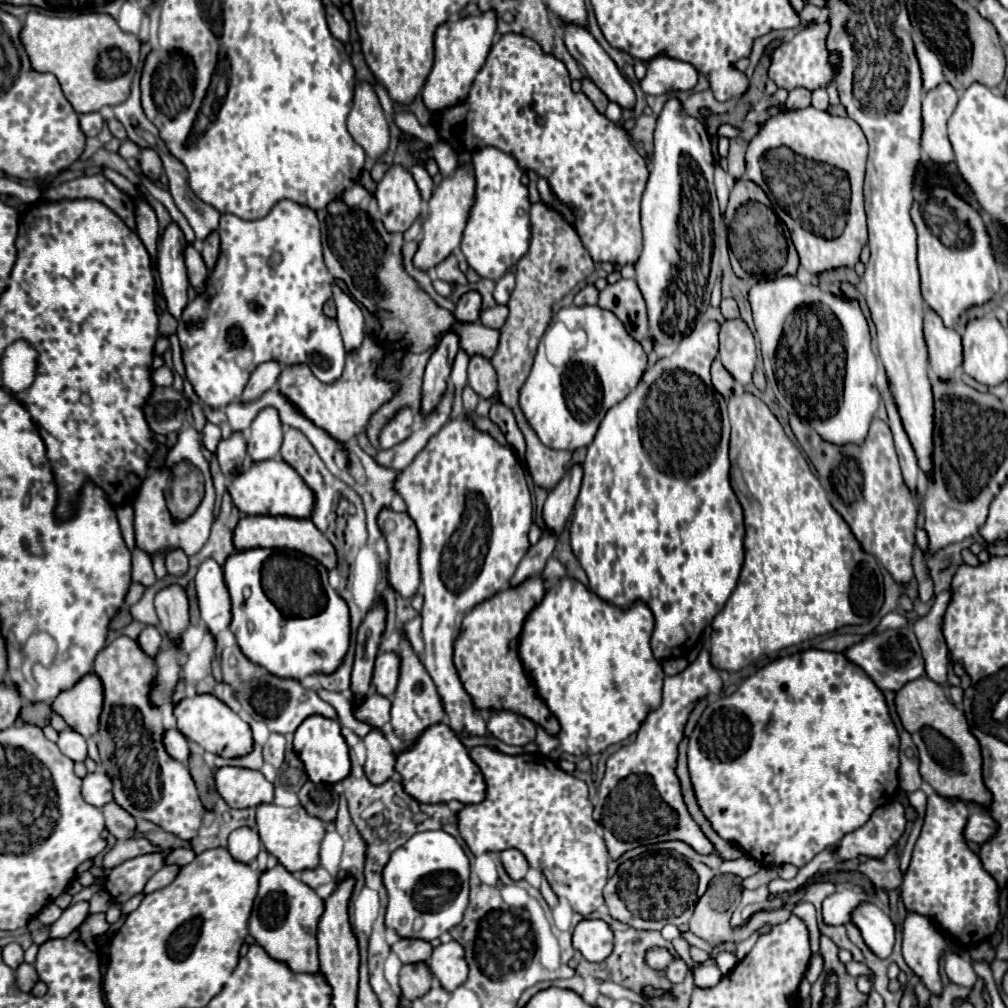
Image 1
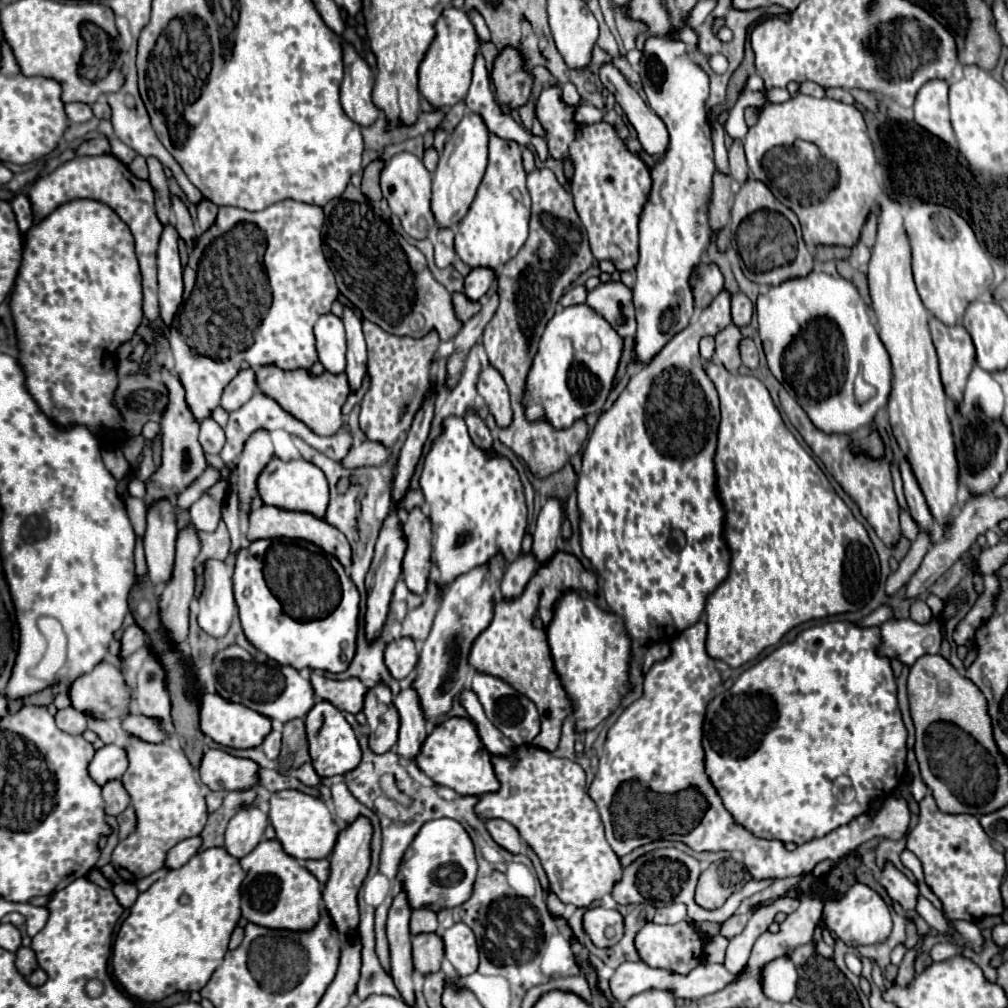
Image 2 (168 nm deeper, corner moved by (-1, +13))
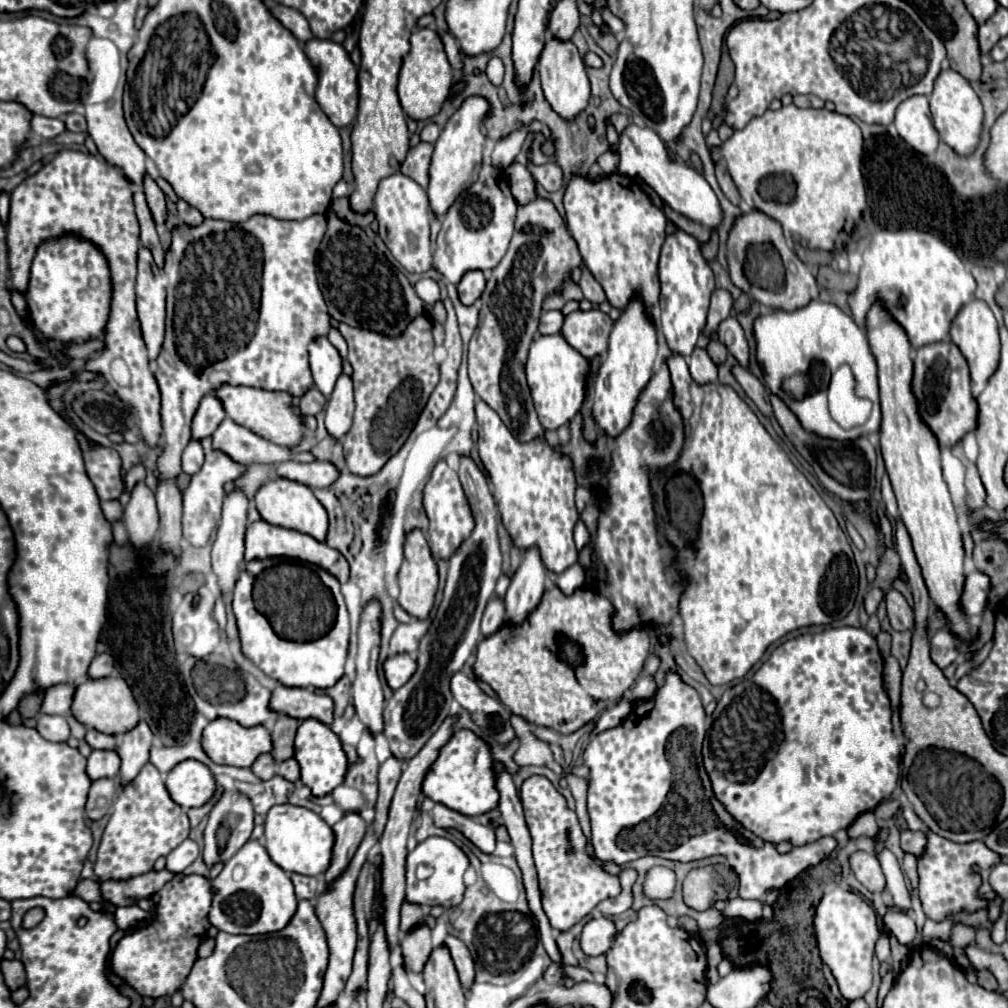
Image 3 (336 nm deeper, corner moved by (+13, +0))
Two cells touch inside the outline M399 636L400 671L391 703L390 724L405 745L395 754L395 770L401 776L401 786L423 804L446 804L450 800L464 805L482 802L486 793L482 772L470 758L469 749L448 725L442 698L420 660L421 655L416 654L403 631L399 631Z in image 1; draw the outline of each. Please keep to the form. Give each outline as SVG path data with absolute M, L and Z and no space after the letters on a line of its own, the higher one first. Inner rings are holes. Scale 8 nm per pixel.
M399 631L399 636L400 671L397 688L393 694L394 700L391 703L390 724L396 735L404 742L405 747L411 747L417 741L418 736L426 731L426 728L438 723L447 723L447 714L434 680L431 680L423 661L420 660L421 655L416 654L403 631Z
M438 723L426 728L411 747L395 754L395 770L401 776L404 791L418 802L446 804L457 800L464 805L476 804L485 798L486 783L468 752L448 723Z

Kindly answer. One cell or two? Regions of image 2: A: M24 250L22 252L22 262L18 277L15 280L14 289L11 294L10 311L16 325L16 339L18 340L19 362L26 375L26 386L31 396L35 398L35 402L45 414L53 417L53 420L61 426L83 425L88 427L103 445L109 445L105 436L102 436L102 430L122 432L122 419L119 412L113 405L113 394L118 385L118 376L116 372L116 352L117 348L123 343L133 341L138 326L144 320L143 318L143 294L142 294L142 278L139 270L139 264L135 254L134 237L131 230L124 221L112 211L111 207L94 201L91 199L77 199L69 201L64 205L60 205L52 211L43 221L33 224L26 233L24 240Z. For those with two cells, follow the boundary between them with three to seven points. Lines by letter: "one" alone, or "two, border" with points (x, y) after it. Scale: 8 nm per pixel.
A: one

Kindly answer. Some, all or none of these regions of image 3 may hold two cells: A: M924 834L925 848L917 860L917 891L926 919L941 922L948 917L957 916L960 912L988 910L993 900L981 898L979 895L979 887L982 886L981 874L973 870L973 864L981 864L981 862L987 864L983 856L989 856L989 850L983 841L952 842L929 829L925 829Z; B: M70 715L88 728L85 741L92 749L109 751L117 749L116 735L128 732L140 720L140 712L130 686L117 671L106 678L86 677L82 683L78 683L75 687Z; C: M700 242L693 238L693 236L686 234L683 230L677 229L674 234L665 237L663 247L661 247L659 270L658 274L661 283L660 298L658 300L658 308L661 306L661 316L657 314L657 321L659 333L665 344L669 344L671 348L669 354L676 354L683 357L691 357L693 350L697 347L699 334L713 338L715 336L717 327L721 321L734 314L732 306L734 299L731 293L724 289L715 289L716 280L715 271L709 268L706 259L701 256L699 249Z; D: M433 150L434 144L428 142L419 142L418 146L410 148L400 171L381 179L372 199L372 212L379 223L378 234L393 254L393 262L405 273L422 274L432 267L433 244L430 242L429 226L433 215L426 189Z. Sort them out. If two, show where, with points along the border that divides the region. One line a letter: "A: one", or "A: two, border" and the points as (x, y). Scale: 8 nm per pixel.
A: one
B: two, border (88, 728), (93, 727), (104, 733), (115, 735)
C: two, border (714, 288), (709, 299), (704, 326), (701, 329), (702, 332)
D: two, border (400, 170), (412, 179), (425, 189)

